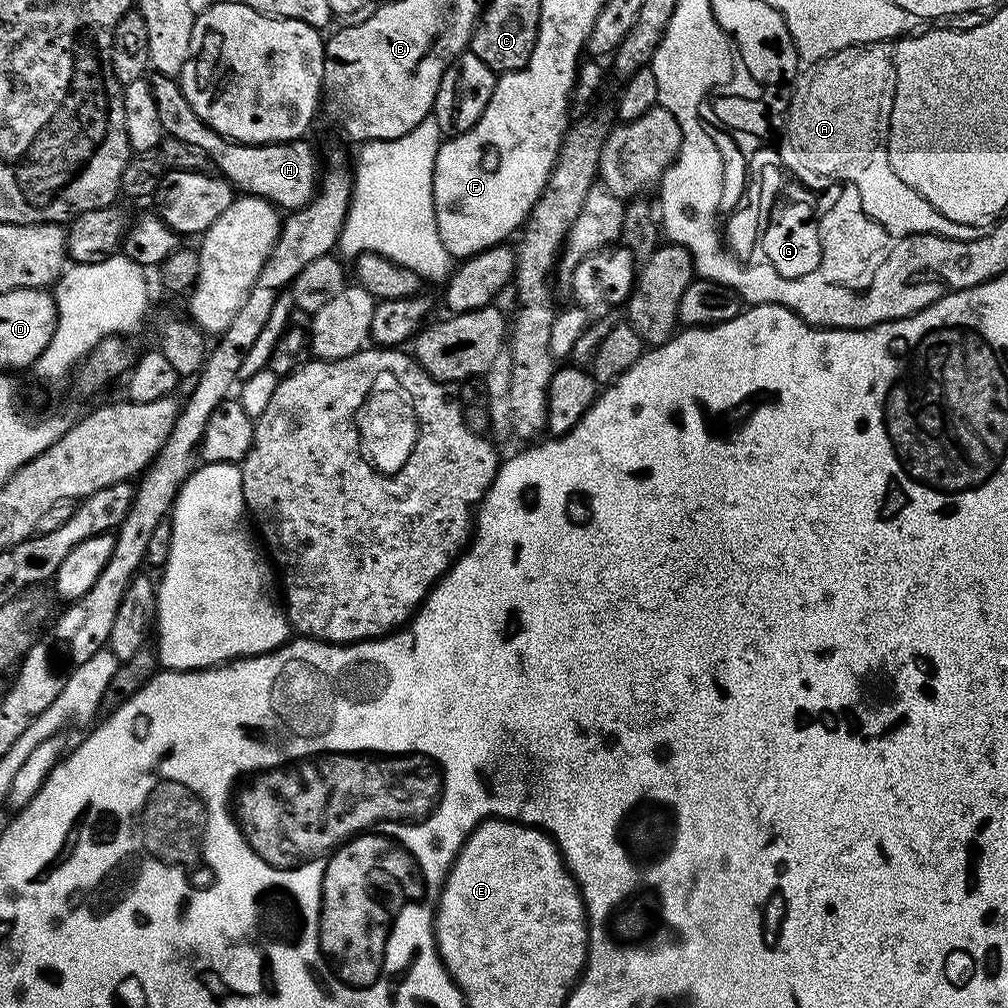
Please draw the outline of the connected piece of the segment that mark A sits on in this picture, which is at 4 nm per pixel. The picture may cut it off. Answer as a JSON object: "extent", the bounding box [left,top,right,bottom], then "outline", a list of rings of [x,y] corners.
{"extent":[788,43,965,236],"outline":[[[883,43],[856,44],[824,57],[816,63],[809,63],[797,75],[792,86],[790,102],[790,122],[788,133],[793,138],[791,155],[796,155],[795,163],[805,173],[817,171],[826,174],[829,182],[841,180],[856,191],[858,207],[871,213],[886,230],[904,233],[913,231],[944,232],[944,235],[962,236],[965,225],[952,224],[936,214],[934,206],[906,186],[890,166],[888,157],[888,131],[890,114],[896,93],[896,71],[892,65],[892,53]]]}

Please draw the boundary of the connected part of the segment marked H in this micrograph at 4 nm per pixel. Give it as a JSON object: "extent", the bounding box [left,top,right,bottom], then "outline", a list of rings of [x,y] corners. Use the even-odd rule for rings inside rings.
{"extent":[150,71,318,210],"outline":[[[153,71],[150,83],[164,135],[202,150],[202,154],[210,158],[212,168],[237,193],[257,196],[280,210],[295,210],[310,203],[318,187],[318,164],[316,168],[316,152],[307,144],[307,139],[280,140],[276,144],[243,144],[241,140],[229,140],[194,114],[194,106],[186,102],[177,77]]]}

